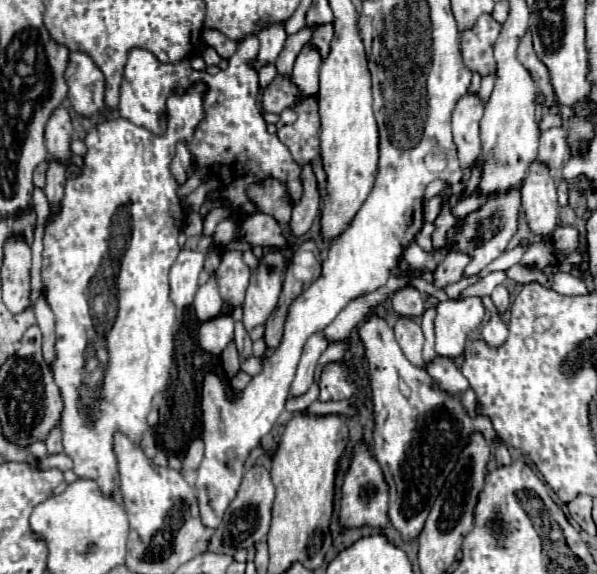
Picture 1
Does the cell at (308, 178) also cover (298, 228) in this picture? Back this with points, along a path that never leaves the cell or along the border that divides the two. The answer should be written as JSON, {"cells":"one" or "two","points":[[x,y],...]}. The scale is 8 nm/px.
{"cells":"one","points":[[306,221]]}

